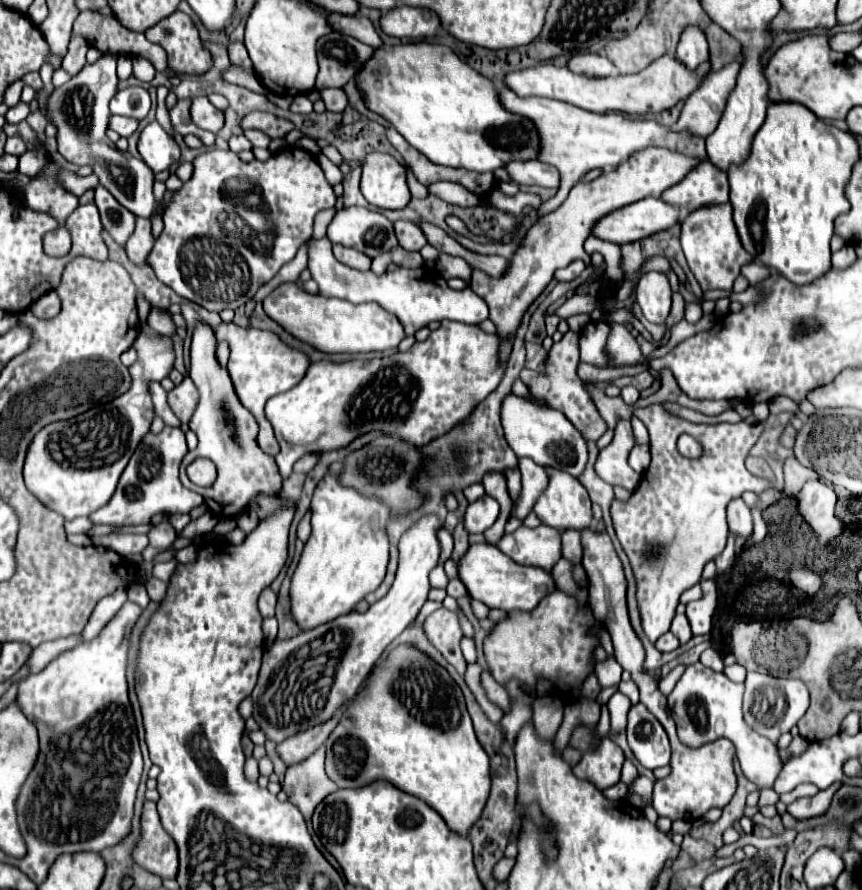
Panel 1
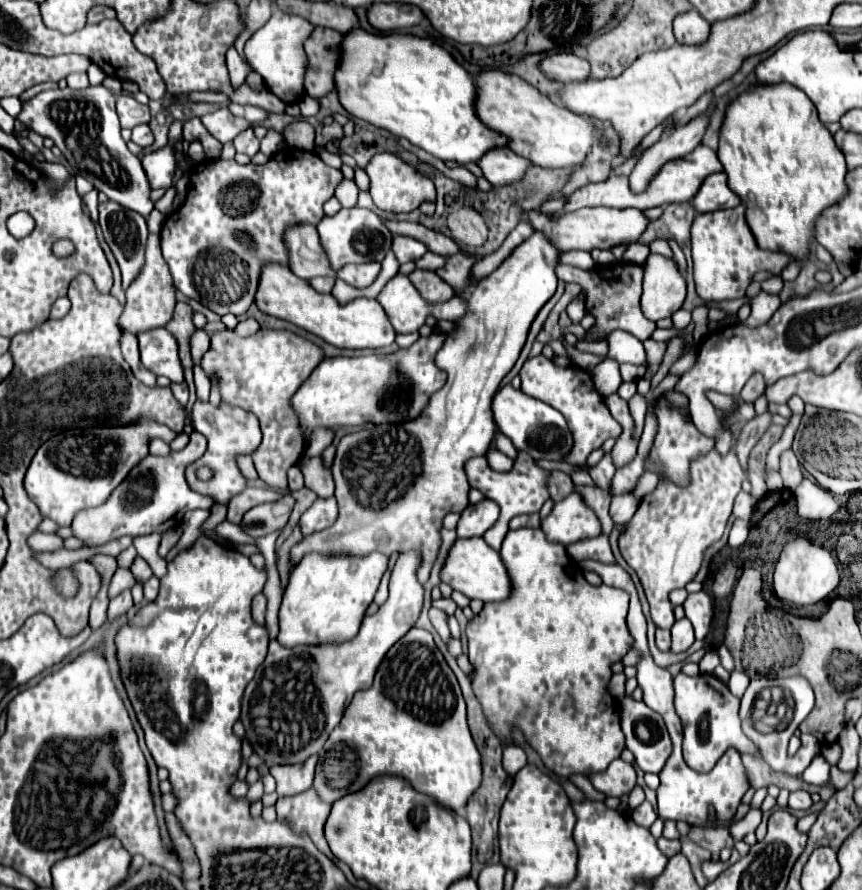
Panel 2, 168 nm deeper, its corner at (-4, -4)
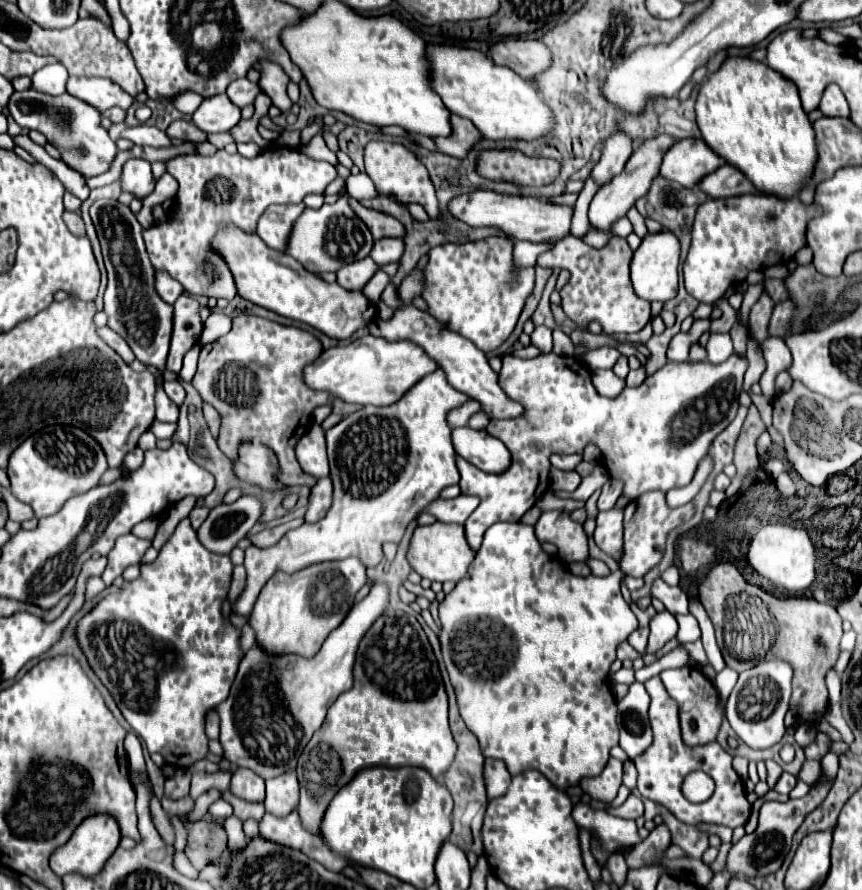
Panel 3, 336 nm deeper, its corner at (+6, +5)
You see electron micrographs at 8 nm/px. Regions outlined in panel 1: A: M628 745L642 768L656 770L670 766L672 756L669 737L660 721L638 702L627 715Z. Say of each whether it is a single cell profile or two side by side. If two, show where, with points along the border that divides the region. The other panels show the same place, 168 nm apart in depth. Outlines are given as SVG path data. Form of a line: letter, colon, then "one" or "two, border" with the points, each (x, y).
A: one

